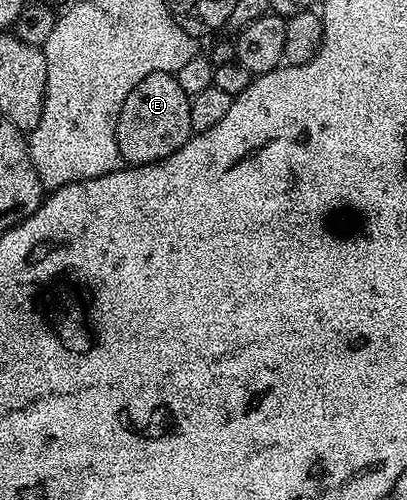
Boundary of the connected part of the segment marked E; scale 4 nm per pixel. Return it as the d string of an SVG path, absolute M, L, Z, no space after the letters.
M150 73L124 99L118 120L118 150L127 166L151 165L175 153L192 134L190 98L173 73Z

